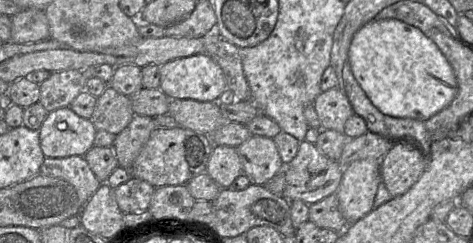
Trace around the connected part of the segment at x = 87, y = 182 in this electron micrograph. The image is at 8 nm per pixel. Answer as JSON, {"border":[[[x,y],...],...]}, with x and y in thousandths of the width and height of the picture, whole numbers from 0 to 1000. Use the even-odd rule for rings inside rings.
{"border":[[[178,642],[95,646],[82,716],[127,733],[148,753],[175,848],[216,753],[195,708]]]}

